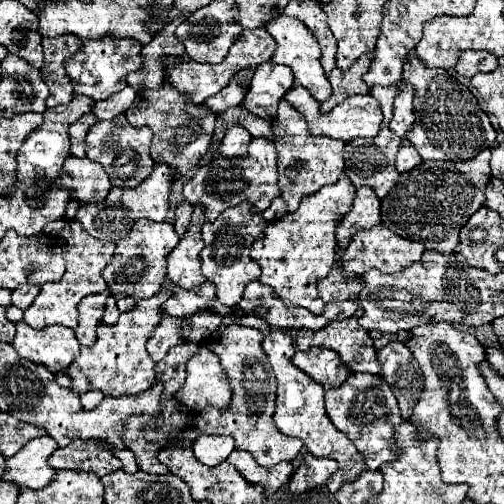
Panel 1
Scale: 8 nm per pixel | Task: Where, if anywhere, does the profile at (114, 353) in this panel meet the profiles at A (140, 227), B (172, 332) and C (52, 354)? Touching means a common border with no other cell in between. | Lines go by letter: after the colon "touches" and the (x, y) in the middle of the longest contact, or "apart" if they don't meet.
A: touches (149, 296)
B: touches (148, 339)
C: touches (73, 360)

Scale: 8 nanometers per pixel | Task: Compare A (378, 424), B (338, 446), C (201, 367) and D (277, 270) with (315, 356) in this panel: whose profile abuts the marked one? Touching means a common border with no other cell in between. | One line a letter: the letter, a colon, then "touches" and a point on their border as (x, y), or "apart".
A: touches (338, 386)
B: touches (305, 372)
C: apart
D: apart

